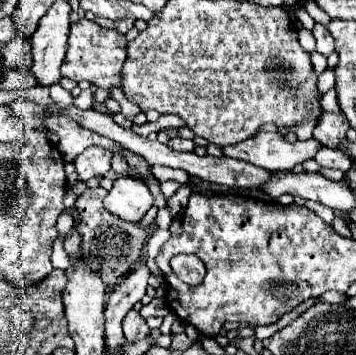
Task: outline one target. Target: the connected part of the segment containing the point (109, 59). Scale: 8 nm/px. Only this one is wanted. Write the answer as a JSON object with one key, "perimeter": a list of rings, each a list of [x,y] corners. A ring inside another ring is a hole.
{"perimeter":[[[78,19],[70,27],[68,53],[62,63],[62,77],[74,79],[76,83],[88,81],[94,87],[108,89],[112,85],[120,87],[120,71],[126,61],[126,37],[116,29],[104,29],[90,19]]]}

